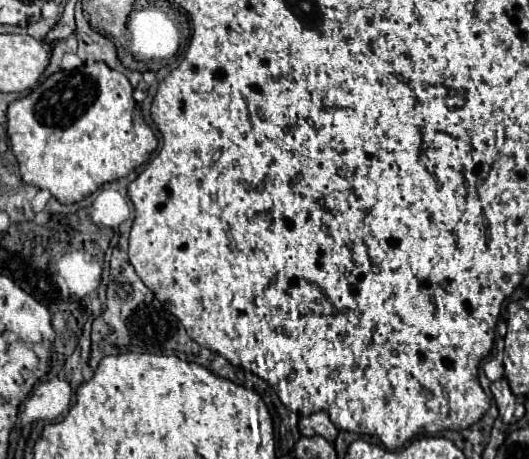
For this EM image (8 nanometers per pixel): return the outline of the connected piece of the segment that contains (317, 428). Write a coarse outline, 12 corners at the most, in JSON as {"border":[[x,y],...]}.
{"border":[[325,411],[299,419],[305,437],[323,435],[329,443],[337,437],[337,427]]}

